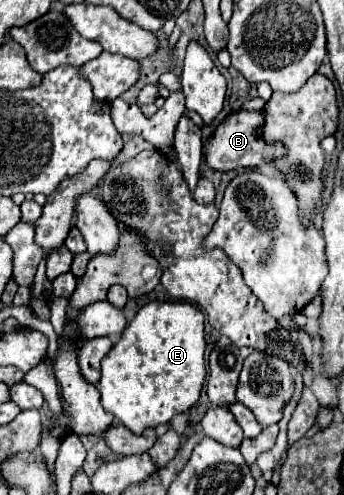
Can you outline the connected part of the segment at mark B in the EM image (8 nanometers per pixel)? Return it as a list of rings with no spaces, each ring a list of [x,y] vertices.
[[[235,111],[227,115],[215,133],[203,143],[203,157],[205,163],[215,171],[231,171],[241,167],[257,167],[259,163],[269,163],[269,159],[281,157],[281,145],[269,145],[261,139],[261,125],[263,125],[263,111]]]

